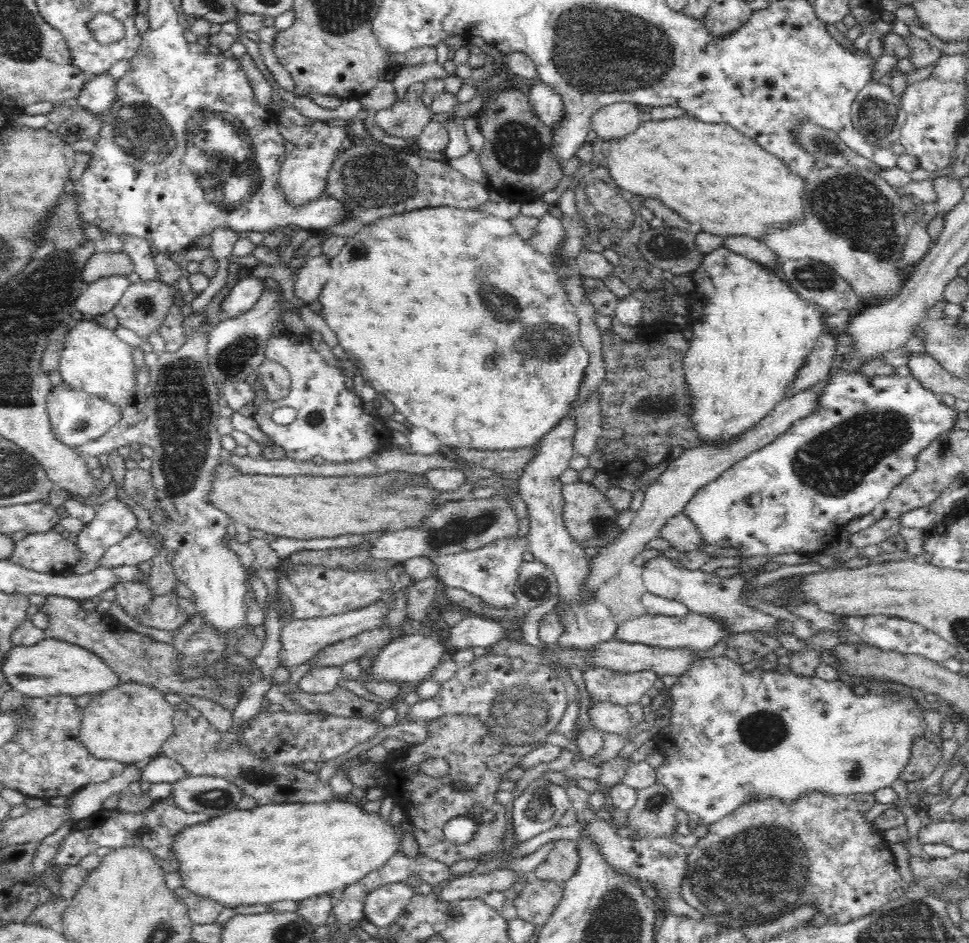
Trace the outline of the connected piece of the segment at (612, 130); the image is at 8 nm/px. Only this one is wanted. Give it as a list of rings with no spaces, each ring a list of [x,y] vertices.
[[[634,103],[610,104],[591,118],[591,128],[606,142],[628,138],[640,124],[640,112]]]

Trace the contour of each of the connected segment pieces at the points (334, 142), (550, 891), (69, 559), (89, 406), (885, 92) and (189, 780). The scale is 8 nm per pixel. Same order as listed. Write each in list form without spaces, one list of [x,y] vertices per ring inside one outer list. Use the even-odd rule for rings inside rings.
[[[292,103],[287,108],[281,109],[277,121],[283,139],[296,146],[293,151],[286,154],[281,166],[280,192],[285,204],[289,204],[292,208],[300,208],[325,196],[324,192],[328,188],[328,178],[330,178],[335,156],[347,145],[351,134],[346,127],[304,117]]]
[[[554,881],[527,882],[513,900],[519,918],[544,926],[561,899],[562,886]]]
[[[52,530],[15,542],[8,560],[34,572],[62,575],[70,573],[82,558],[84,553],[77,543]]]
[[[60,384],[52,388],[47,397],[47,411],[50,415],[53,433],[60,442],[78,448],[90,441],[98,440],[114,426],[122,416],[119,408],[108,402],[88,395],[83,391],[71,389],[68,384]]]
[[[880,80],[870,82],[860,90],[853,102],[851,115],[854,128],[862,133],[868,142],[878,147],[890,147],[898,142],[907,118],[907,112],[901,107],[901,97],[894,93],[890,85],[882,84]]]
[[[188,776],[172,784],[174,804],[186,813],[204,813],[211,819],[237,810],[242,790],[216,776]]]

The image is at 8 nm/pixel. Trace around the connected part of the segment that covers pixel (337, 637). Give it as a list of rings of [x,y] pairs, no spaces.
[[[383,599],[359,609],[349,610],[348,612],[309,619],[294,618],[292,621],[284,623],[280,637],[279,666],[284,666],[288,670],[298,668],[298,666],[313,660],[316,654],[320,654],[327,646],[332,646],[332,644],[352,638],[358,633],[385,624],[387,621],[384,618],[386,618],[391,609],[392,605]]]

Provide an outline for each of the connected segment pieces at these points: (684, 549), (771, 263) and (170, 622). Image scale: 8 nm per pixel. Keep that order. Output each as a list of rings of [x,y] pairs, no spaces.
[[[684,511],[668,518],[656,538],[666,540],[676,552],[682,552],[682,554],[702,552],[702,550],[706,552],[708,548],[700,548],[700,546],[702,544],[710,546],[710,543],[703,538],[697,524]]]
[[[726,236],[723,246],[732,252],[740,253],[741,256],[762,265],[764,269],[770,272],[776,272],[781,259],[773,252],[764,241],[754,240],[747,236]]]
[[[177,593],[156,596],[154,602],[150,602],[148,614],[137,622],[144,626],[173,632],[182,628],[192,615],[180,607],[180,601],[178,601],[180,598]]]

